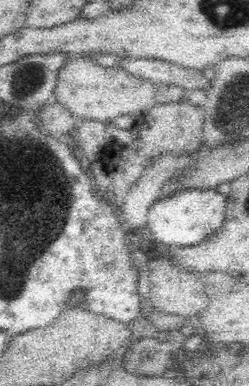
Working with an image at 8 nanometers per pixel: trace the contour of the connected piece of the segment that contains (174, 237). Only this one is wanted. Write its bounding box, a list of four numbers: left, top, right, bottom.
[144,189,226,248]

